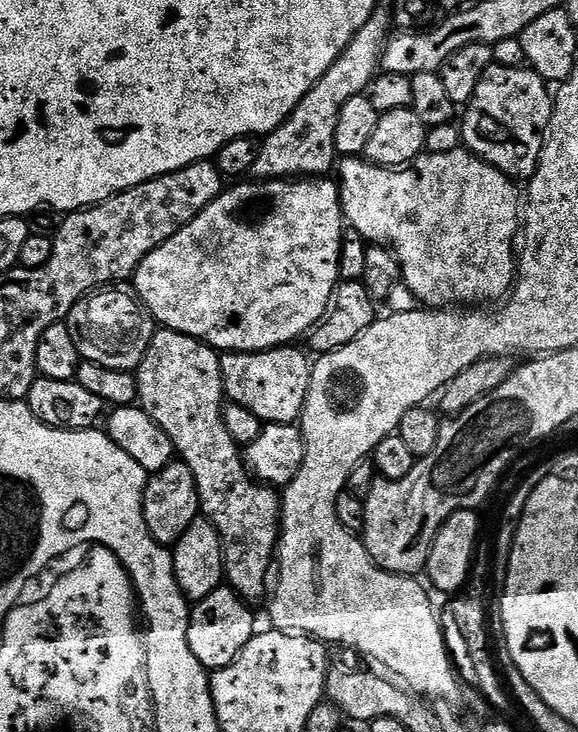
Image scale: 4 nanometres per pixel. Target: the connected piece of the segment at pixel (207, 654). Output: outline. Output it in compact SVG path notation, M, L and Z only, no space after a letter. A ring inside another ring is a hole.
M222 586L214 594L195 601L188 614L188 641L190 650L198 662L209 670L225 668L242 654L242 646L258 631L256 620L252 617L249 605L230 587Z

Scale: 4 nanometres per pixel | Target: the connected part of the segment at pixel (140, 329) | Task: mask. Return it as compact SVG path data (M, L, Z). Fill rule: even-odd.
M97 290L72 307L66 321L81 361L89 360L110 370L132 372L139 368L152 341L154 321L131 291Z

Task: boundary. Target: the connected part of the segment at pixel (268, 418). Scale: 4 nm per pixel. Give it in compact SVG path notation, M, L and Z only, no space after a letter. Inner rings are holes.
M296 346L265 352L225 352L220 358L224 395L231 403L246 406L264 424L296 424L312 377L312 364Z

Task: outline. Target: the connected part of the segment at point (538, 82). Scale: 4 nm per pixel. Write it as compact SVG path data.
M493 63L486 74L482 74L470 102L463 109L463 147L502 174L511 176L513 181L527 181L536 173L544 137L552 121L554 96L548 88L545 80L527 66L507 68Z

